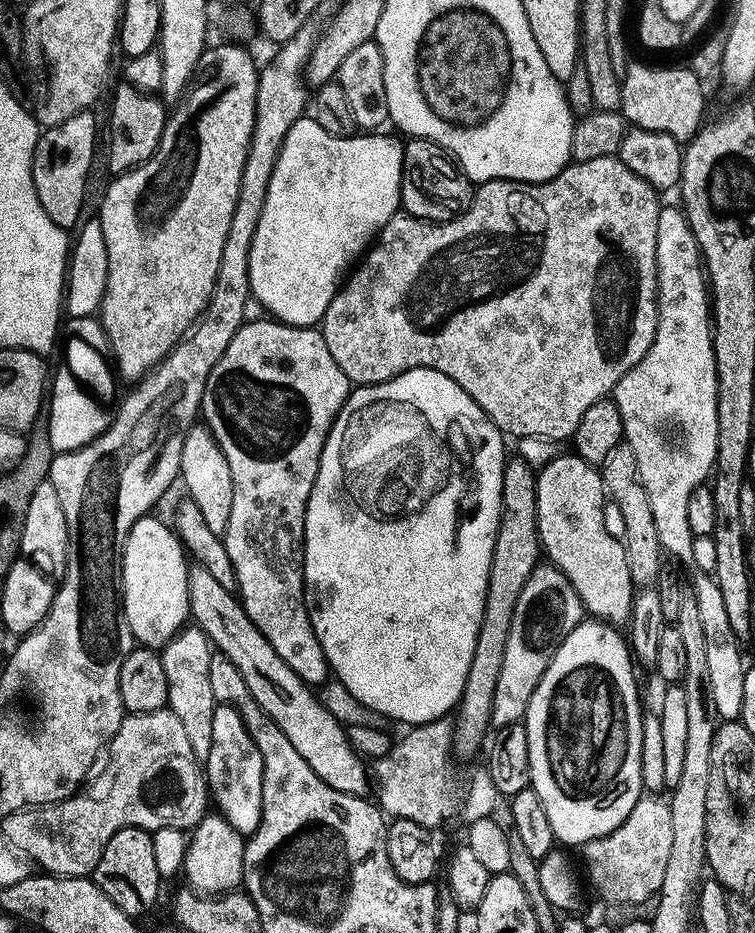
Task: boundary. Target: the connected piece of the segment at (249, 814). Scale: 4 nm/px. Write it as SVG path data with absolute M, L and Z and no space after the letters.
M228 706L217 707L212 719L212 745L206 757L206 783L214 797L214 804L224 811L227 827L232 832L247 838L255 832L260 824L260 807L262 806L262 782L264 781L264 763L262 754L258 754L258 746L254 746L254 738L248 732L245 717L240 717L239 711Z

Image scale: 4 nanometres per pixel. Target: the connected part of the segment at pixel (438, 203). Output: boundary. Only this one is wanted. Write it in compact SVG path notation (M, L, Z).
M419 138L409 139L404 144L404 182L400 186L400 202L408 216L416 216L422 222L452 220L459 212L467 213L473 201L473 181L449 159L445 149Z

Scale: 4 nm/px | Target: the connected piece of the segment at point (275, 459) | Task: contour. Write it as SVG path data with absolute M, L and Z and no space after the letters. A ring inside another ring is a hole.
M263 319L241 324L234 338L230 338L226 354L212 367L202 401L203 423L230 466L234 496L252 492L252 496L300 496L300 500L308 500L320 469L324 443L333 431L336 416L338 420L341 415L350 382L338 362L334 362L323 331Z

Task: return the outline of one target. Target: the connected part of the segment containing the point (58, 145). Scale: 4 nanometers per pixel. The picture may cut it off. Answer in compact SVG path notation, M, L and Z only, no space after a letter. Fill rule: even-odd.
M85 110L66 118L66 122L58 126L43 129L32 155L32 177L36 193L40 196L40 201L44 204L52 221L65 230L72 230L72 227L75 229L81 223L80 211L84 208L88 171L91 170L92 159L96 156L96 116L94 113L95 111Z

